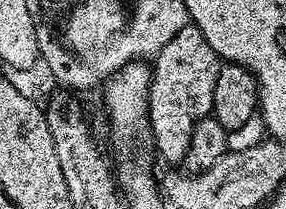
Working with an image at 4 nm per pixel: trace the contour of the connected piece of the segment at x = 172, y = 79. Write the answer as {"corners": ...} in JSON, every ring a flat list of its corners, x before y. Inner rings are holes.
{"corners":[[187,23,184,28,177,30,169,42,154,57,155,64,151,68,151,89,147,103,147,123,149,125,150,139,155,139,155,148,167,166,182,165,185,154,189,150,189,138,193,138,193,130,197,122,206,116,212,115,213,86,217,86,217,74,221,63,219,55,209,46,205,34,194,23]]}

